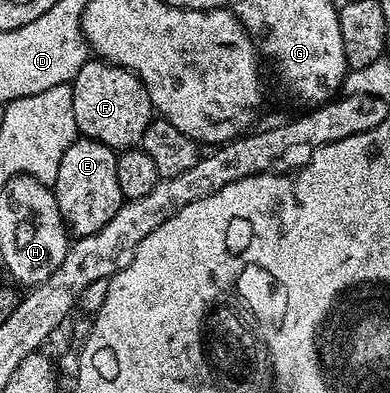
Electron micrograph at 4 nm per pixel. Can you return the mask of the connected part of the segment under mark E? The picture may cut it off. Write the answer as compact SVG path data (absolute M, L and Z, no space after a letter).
M78 136L71 147L64 152L56 180L52 185L52 194L54 191L52 202L60 208L60 216L64 220L66 229L75 239L92 236L92 232L100 232L100 228L104 228L104 224L108 224L108 220L112 220L112 216L116 216L116 212L122 207L124 199L120 192L120 183L116 181L117 159L118 154L112 147L81 136Z

